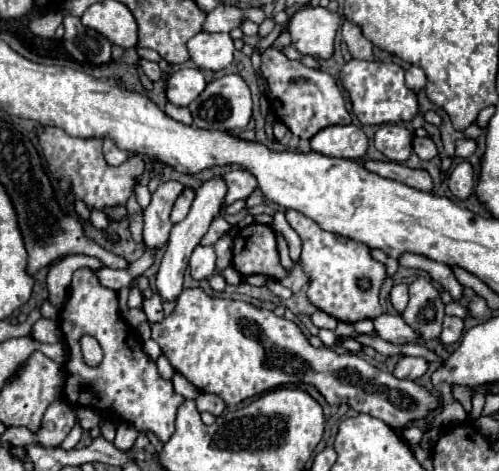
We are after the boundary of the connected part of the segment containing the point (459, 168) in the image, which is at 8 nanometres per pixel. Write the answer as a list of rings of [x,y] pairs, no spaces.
[[[462,161],[454,167],[452,175],[450,175],[450,181],[448,181],[448,187],[452,191],[452,195],[456,199],[468,199],[472,193],[474,193],[474,169],[468,161]]]

